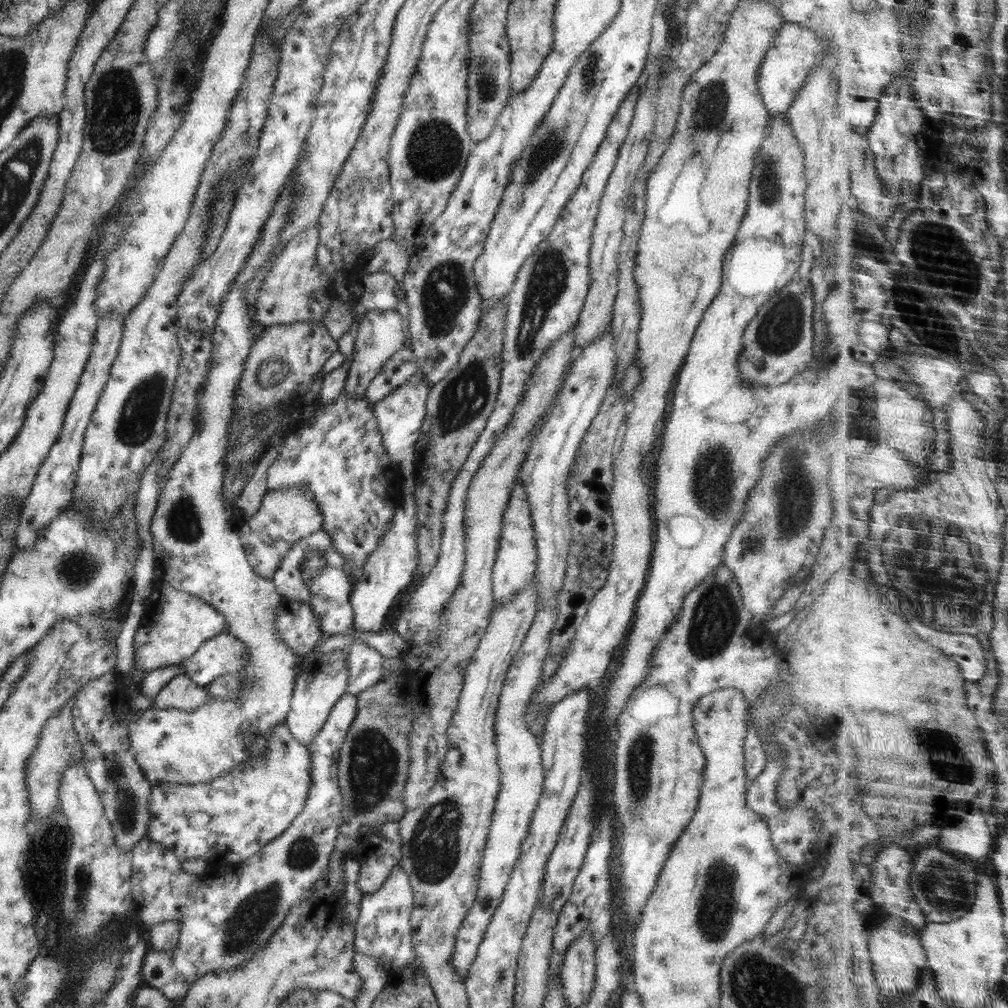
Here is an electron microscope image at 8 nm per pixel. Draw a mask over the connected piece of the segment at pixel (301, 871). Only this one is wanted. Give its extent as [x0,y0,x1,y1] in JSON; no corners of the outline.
[131,693,357,1000]

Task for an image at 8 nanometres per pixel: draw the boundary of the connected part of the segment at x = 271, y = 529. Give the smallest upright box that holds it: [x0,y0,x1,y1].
[240,486,323,579]

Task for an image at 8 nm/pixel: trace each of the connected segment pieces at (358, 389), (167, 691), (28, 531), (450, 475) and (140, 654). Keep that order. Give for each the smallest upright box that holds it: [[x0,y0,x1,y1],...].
[[343,311,406,398],[153,678,214,712],[15,316,123,550],[408,302,506,579],[134,586,229,670]]

